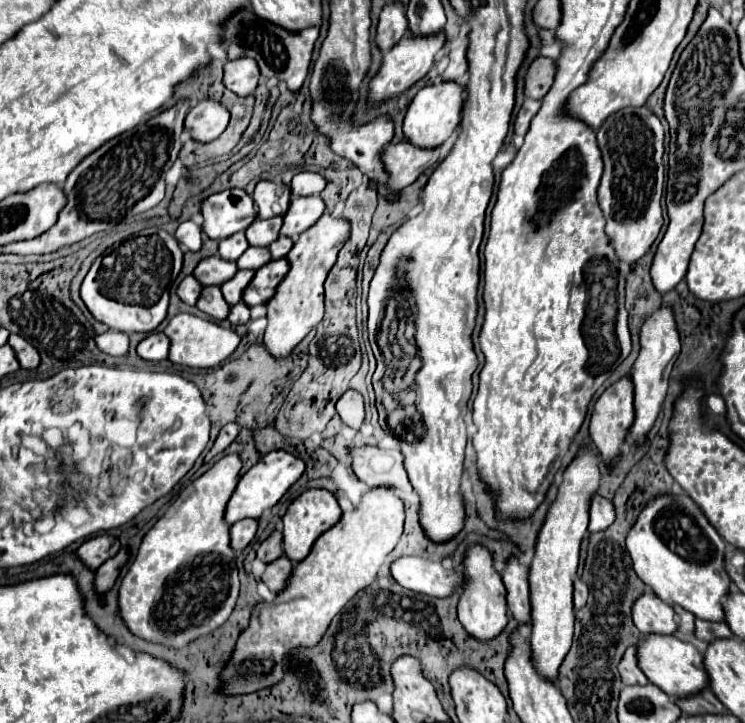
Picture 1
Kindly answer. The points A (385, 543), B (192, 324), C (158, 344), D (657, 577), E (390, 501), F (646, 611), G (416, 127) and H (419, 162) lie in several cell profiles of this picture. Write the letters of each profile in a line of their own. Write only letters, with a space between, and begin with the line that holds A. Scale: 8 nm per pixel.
A E
B
C
D
F
G
H

